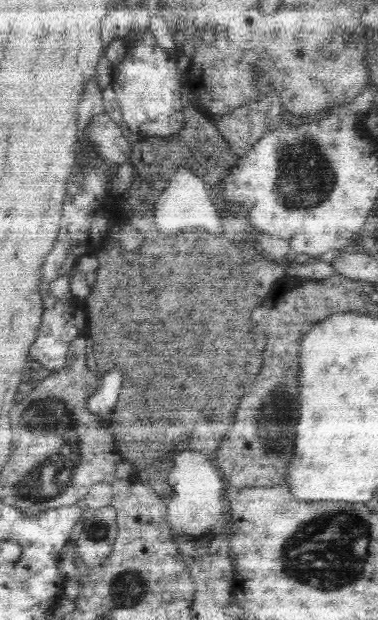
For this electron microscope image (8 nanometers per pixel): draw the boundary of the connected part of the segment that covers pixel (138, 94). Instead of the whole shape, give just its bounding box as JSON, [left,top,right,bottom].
[111,30,186,140]

